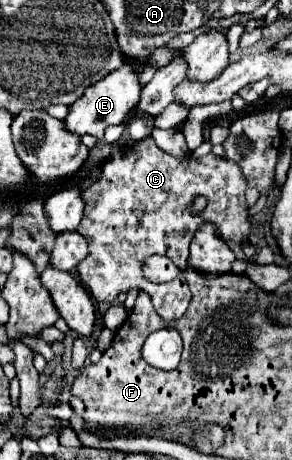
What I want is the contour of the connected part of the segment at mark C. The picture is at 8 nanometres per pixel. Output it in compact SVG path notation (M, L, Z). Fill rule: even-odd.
M144 138L140 142L130 142L126 144L128 150L122 152L122 146L114 142L112 152L108 162L102 168L100 178L86 190L82 190L84 198L84 216L78 226L78 234L82 234L88 242L88 256L76 266L78 280L84 284L84 288L90 292L90 296L96 302L112 304L114 298L124 292L124 290L140 290L146 292L152 302L156 312L164 320L178 320L184 310L190 304L190 288L182 278L176 278L174 282L168 284L152 284L142 278L142 260L152 256L152 254L162 254L168 256L182 272L186 272L186 258L188 258L188 246L200 228L200 224L210 222L216 226L216 234L224 238L226 242L236 242L244 244L250 236L250 216L248 216L248 204L244 198L246 192L246 182L242 176L242 170L236 162L228 158L214 156L212 152L202 158L174 158L174 156L160 150L154 142L154 138ZM194 196L206 196L208 206L200 214L192 214L190 204Z

